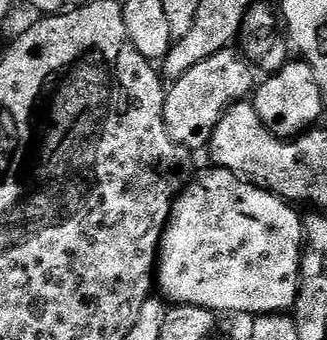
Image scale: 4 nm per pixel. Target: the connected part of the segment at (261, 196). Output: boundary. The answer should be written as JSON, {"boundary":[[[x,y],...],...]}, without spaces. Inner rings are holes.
{"boundary":[[[209,168],[209,171],[202,176],[201,182],[190,181],[177,195],[177,199],[173,202],[173,209],[169,212],[165,230],[161,233],[161,245],[157,248],[155,259],[155,286],[158,291],[161,289],[160,297],[178,306],[202,306],[208,310],[220,312],[222,315],[225,313],[258,316],[292,311],[297,299],[297,291],[301,289],[301,252],[305,241],[302,215],[300,213],[297,215],[293,210],[296,209],[290,203],[283,198],[276,198],[271,191],[261,186],[254,186],[253,183],[246,182],[244,178],[229,170]]]}

